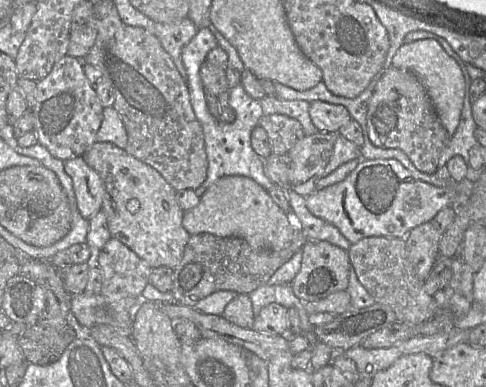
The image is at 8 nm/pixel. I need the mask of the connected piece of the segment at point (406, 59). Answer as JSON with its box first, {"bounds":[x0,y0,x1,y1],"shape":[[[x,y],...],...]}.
{"bounds":[392,39,464,135],"shape":[[[431,39],[403,44],[392,59],[392,67],[414,74],[424,86],[426,93],[446,131],[452,135],[457,129],[464,102],[464,77],[456,61],[438,42]]]}

